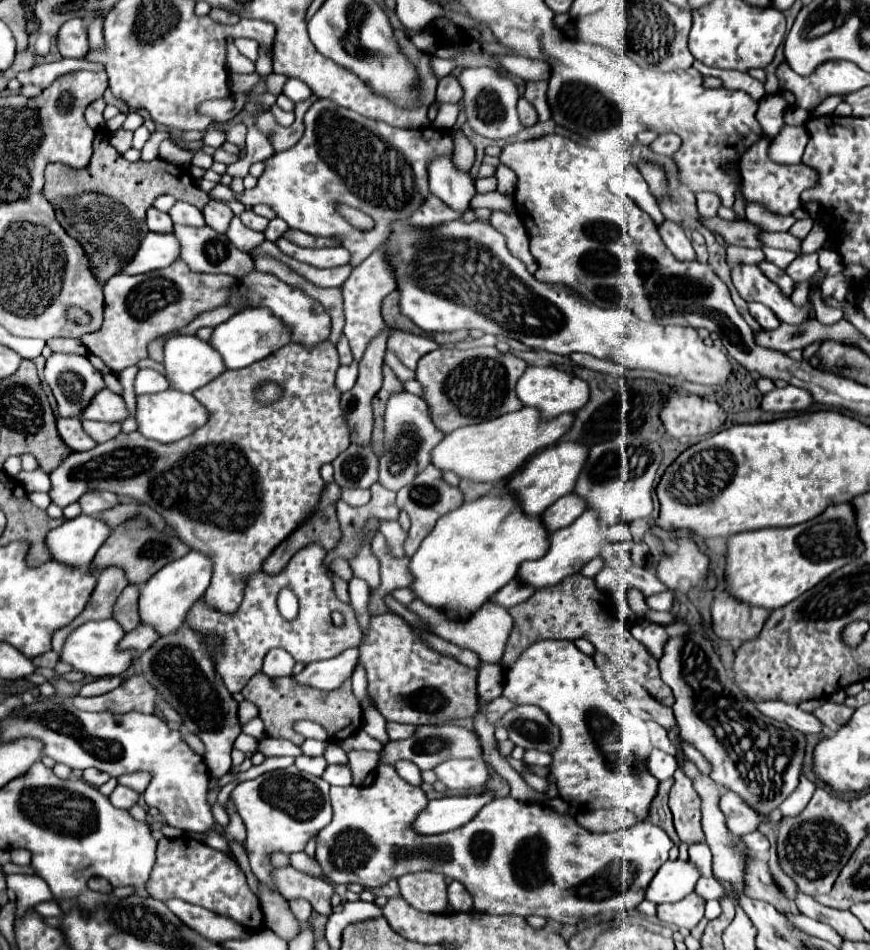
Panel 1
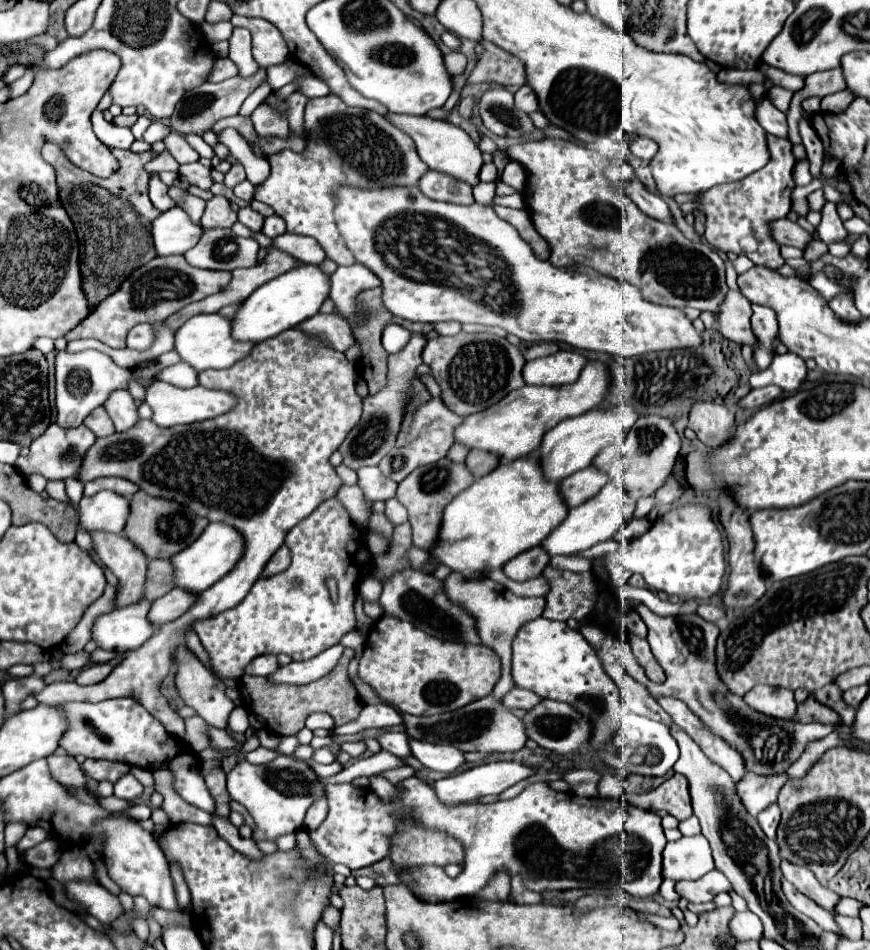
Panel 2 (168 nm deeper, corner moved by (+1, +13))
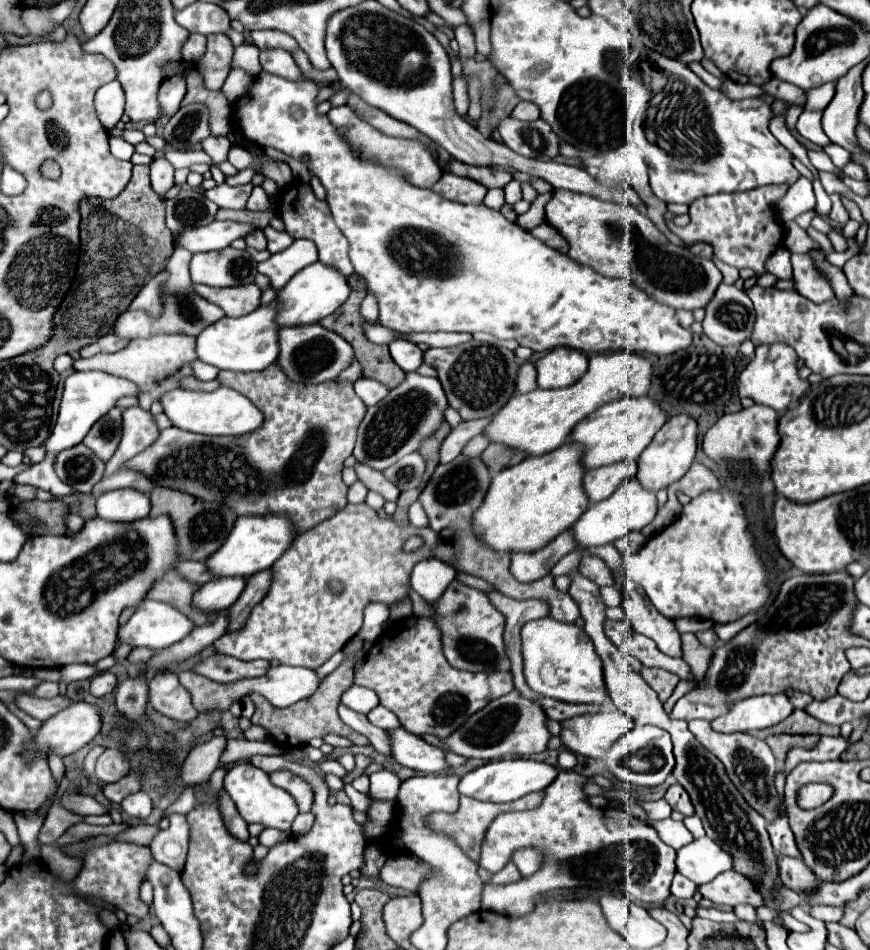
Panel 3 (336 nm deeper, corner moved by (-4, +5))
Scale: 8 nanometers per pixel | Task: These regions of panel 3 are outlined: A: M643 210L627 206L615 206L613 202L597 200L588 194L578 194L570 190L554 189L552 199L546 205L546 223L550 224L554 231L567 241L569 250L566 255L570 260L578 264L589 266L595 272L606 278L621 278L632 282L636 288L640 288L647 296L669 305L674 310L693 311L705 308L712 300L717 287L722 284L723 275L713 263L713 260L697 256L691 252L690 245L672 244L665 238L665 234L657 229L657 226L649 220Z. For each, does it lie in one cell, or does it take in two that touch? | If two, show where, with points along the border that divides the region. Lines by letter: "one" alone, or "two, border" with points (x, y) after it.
A: one

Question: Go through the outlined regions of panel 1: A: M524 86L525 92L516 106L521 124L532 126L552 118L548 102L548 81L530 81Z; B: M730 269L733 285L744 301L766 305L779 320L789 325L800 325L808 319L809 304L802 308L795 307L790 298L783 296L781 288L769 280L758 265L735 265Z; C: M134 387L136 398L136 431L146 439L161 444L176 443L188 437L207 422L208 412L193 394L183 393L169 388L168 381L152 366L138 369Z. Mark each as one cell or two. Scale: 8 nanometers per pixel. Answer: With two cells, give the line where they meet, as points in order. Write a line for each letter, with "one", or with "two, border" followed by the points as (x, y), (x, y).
A: two, border (522, 97), (536, 110), (538, 121)
B: one
C: two, border (168, 388), (159, 392), (139, 394), (137, 396)

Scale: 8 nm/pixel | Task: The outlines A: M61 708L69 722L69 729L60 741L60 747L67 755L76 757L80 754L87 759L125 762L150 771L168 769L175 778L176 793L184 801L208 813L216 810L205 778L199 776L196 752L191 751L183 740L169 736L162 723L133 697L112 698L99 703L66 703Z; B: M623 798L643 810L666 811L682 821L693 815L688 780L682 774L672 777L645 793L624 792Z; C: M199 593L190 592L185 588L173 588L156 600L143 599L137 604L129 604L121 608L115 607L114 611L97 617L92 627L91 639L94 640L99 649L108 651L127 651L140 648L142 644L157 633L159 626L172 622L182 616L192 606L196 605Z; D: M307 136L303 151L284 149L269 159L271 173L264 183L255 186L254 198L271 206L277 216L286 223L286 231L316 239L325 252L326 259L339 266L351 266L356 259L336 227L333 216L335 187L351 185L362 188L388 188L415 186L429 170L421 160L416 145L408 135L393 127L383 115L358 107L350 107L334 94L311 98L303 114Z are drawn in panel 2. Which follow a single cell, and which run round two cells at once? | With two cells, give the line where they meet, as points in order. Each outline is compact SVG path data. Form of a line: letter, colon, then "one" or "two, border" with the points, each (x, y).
A: one
B: one
C: two, border (153, 601), (147, 615), (158, 627)
D: one

